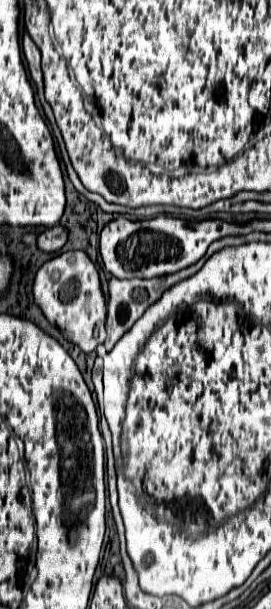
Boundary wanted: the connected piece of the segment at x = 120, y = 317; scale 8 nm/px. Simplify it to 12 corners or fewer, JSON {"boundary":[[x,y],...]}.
{"boundary":[[205,262],[173,276],[109,280],[107,352],[163,292]]}

